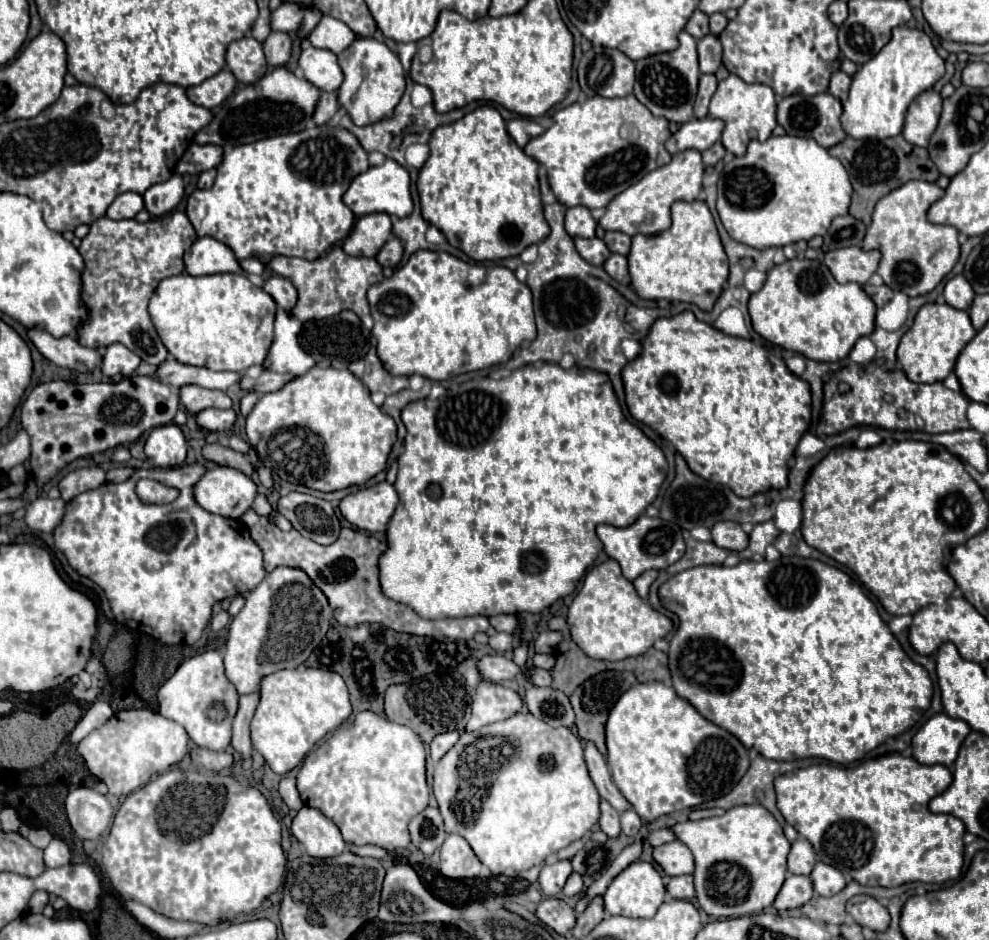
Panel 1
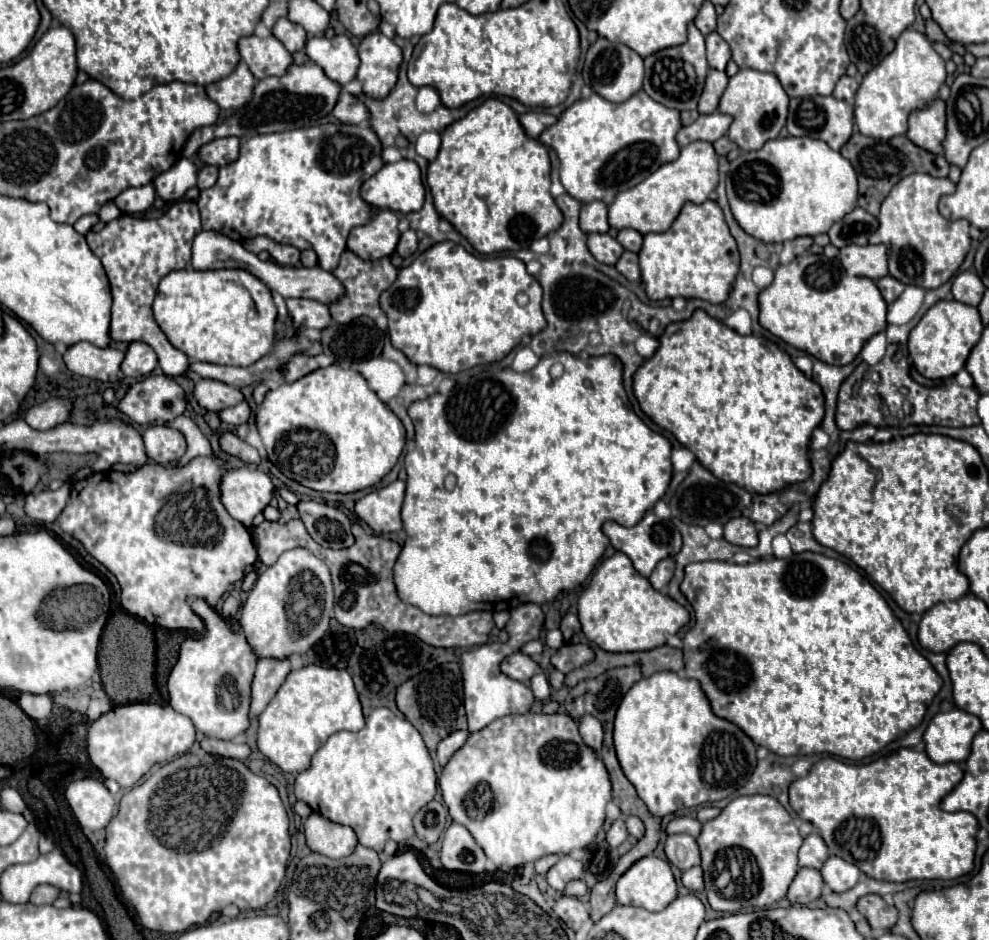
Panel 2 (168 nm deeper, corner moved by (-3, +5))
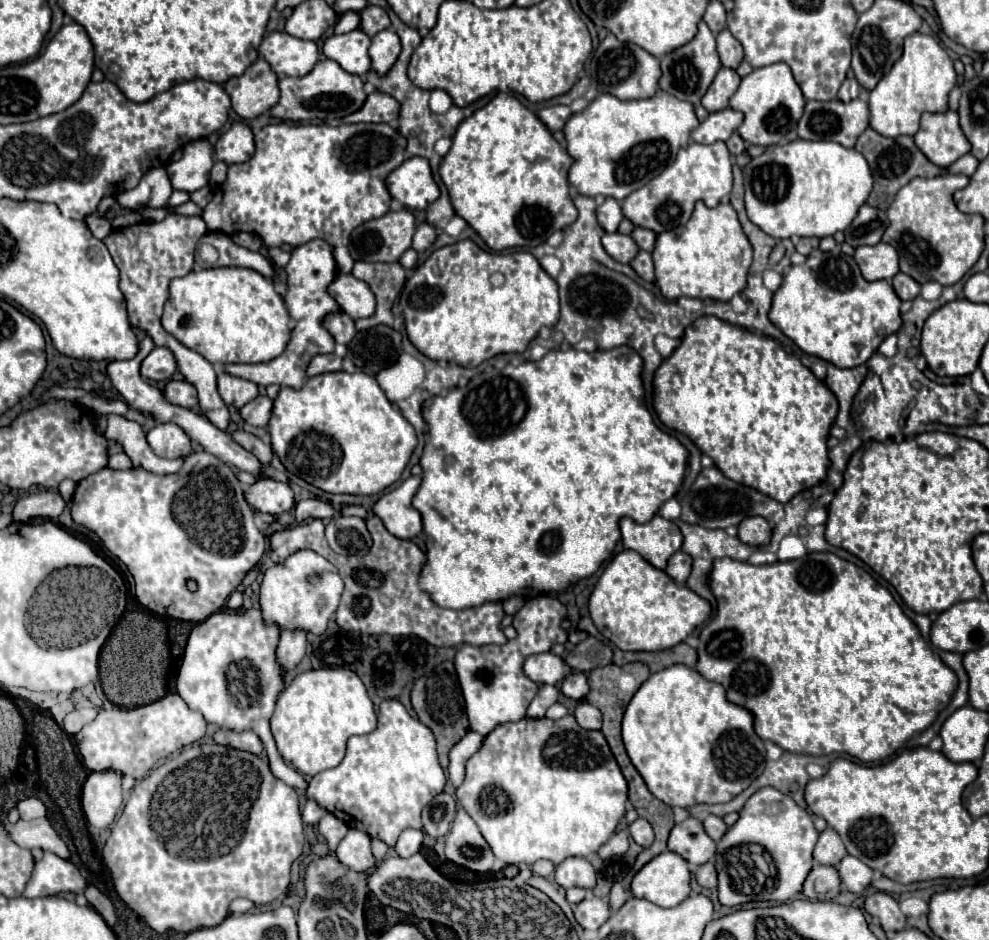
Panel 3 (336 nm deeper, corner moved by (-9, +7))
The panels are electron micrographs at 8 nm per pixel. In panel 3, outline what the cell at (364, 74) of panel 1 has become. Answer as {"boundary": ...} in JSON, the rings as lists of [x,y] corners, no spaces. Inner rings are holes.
{"boundary":[[[391,28],[379,32],[369,46],[373,70],[375,72],[387,72],[387,68],[391,68],[391,64],[395,64],[399,52],[401,52],[399,36]]]}

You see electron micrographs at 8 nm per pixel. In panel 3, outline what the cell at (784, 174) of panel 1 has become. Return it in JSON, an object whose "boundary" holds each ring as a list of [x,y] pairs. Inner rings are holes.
{"boundary":[[[797,138],[785,146],[771,146],[743,168],[743,176],[747,216],[773,238],[833,236],[851,224],[873,188],[865,156],[831,140]]]}

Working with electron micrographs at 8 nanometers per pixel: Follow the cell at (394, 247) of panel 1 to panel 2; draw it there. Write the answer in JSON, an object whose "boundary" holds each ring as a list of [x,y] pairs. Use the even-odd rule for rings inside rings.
{"boundary":[[[409,228],[407,232],[401,234],[395,252],[397,252],[401,258],[407,258],[407,256],[411,256],[415,250],[417,250],[417,234]]]}

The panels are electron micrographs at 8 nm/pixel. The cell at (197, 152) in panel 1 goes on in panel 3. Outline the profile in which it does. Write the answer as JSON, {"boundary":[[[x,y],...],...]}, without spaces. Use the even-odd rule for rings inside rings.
{"boundary":[[[235,122],[215,144],[215,158],[227,164],[247,162],[253,154],[255,154],[253,132],[243,122]]]}

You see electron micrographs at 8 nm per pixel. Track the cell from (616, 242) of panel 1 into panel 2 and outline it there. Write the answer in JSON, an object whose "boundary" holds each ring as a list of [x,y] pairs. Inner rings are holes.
{"boundary":[[[625,228],[625,230],[619,230],[617,242],[619,242],[625,250],[629,250],[629,252],[639,252],[639,250],[641,250],[641,244],[643,244],[643,236],[641,236],[637,230]]]}

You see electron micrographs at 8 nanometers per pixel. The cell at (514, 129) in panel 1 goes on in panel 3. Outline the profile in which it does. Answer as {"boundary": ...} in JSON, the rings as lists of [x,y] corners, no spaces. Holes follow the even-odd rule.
{"boundary":[[[549,106],[549,108],[543,108],[539,112],[539,118],[545,122],[545,126],[555,132],[555,130],[561,130],[565,126],[565,122],[569,120],[571,116],[571,110],[569,106]]]}

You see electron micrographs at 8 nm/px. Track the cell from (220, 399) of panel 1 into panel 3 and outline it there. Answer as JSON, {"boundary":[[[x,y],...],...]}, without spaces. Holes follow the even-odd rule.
{"boundary":[[[227,372],[219,374],[217,382],[219,382],[219,394],[225,400],[225,404],[235,406],[237,410],[243,408],[247,402],[251,402],[259,394],[257,384],[237,378],[237,376],[231,376]]]}

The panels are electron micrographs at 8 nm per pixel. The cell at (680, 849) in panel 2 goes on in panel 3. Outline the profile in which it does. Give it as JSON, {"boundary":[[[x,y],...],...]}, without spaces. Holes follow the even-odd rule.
{"boundary":[[[689,816],[683,822],[675,824],[669,834],[669,846],[671,852],[677,852],[683,856],[689,864],[701,866],[709,862],[715,856],[717,842],[709,838],[709,834],[703,828],[703,822]]]}

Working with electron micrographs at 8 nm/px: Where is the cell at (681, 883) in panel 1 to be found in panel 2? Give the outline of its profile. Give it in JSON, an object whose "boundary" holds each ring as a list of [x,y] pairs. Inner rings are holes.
{"boundary":[[[693,866],[693,868],[685,870],[683,876],[681,876],[681,882],[691,892],[701,890],[703,888],[703,872],[701,872],[701,866]]]}

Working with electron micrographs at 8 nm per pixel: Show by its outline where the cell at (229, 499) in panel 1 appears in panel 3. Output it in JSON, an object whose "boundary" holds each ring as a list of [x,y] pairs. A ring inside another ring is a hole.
{"boundary":[[[257,480],[247,492],[247,502],[261,512],[269,512],[271,516],[279,516],[283,512],[289,512],[295,506],[295,496],[289,484],[283,484],[279,480]]]}

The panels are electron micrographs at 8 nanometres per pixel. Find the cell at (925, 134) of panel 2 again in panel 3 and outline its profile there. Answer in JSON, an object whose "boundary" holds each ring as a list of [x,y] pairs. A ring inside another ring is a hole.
{"boundary":[[[947,110],[945,114],[923,114],[921,128],[915,134],[915,144],[939,168],[949,168],[955,160],[971,152],[971,144],[959,126],[959,116],[957,112],[951,112],[951,110]]]}

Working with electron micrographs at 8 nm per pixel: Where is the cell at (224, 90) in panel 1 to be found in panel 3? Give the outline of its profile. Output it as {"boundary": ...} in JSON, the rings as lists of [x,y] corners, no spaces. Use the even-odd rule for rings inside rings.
{"boundary":[[[267,60],[253,62],[243,76],[231,78],[225,88],[231,96],[233,110],[241,118],[257,118],[279,102],[279,76]]]}

